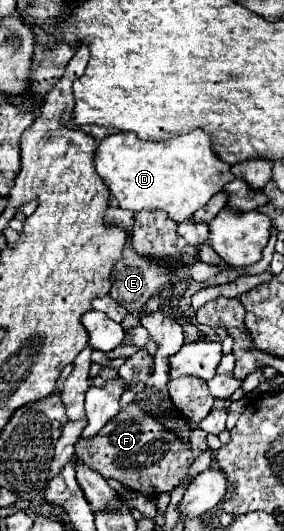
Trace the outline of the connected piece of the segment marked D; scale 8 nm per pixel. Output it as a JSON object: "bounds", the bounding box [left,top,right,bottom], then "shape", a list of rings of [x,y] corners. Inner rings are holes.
{"bounds":[95,129,235,221],"shape":[[[195,129],[163,141],[143,141],[135,133],[115,133],[95,147],[95,169],[121,209],[161,209],[173,221],[189,219],[235,176],[211,149],[211,137]]]}

